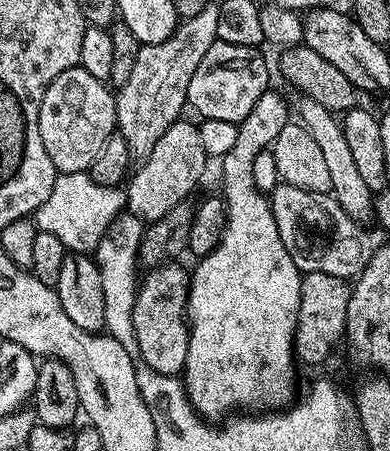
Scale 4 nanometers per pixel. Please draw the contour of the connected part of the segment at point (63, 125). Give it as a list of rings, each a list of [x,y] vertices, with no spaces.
[[[79,66],[50,81],[38,109],[38,133],[42,133],[42,145],[46,145],[57,172],[87,172],[116,130],[116,96],[105,80],[90,77]]]

